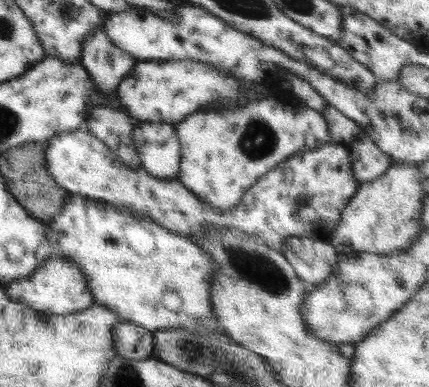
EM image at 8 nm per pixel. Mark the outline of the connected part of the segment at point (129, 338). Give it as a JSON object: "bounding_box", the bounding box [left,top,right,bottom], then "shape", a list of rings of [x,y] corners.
{"bounding_box":[112,321,153,361],"shape":[[[124,321],[120,325],[114,325],[112,340],[114,340],[114,349],[121,357],[135,361],[147,361],[153,357],[152,332],[135,323]]]}

